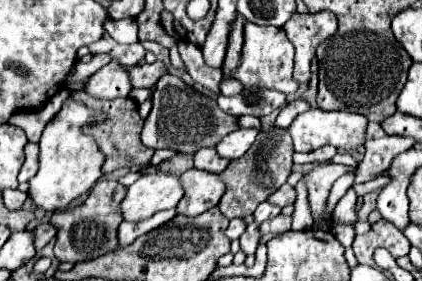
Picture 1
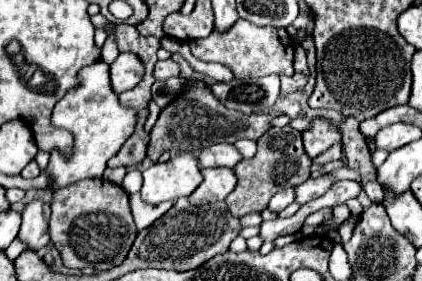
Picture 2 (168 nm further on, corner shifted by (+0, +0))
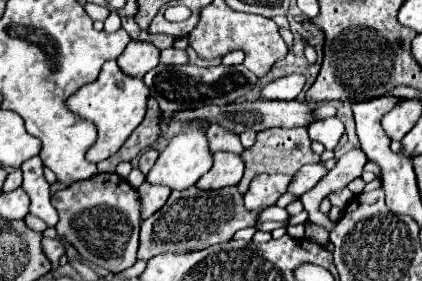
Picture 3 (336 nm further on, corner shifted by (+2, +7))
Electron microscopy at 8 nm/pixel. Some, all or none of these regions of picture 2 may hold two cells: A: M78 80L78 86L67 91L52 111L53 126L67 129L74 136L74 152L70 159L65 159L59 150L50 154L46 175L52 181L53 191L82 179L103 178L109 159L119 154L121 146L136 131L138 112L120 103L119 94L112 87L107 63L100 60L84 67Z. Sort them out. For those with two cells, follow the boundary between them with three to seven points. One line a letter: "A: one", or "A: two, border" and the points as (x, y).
A: one

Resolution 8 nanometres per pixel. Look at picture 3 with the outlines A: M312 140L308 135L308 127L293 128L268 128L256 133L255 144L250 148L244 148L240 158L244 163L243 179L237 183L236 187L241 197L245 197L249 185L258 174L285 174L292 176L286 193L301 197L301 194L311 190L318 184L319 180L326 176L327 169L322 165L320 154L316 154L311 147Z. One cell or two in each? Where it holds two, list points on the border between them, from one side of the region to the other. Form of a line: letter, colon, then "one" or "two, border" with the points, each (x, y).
A: two, border (321, 163), (306, 163), (292, 177)

